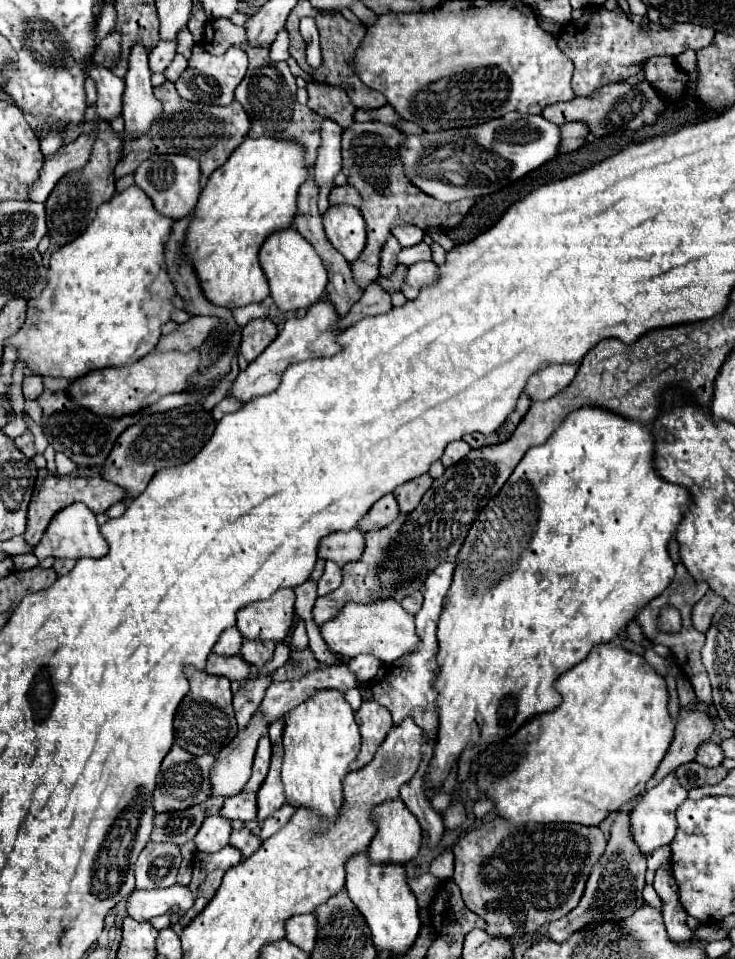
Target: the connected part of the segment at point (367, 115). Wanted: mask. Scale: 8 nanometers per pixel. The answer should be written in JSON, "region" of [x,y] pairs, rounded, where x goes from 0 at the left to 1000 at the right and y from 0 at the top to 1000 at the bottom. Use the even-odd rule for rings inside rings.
{"region":[[[524,109],[524,112],[518,112],[518,114],[505,114],[505,116],[491,116],[491,114],[486,114],[483,126],[521,126],[521,128],[537,130],[537,128],[546,128],[546,126],[551,126],[551,124],[548,124],[532,109]]]}

